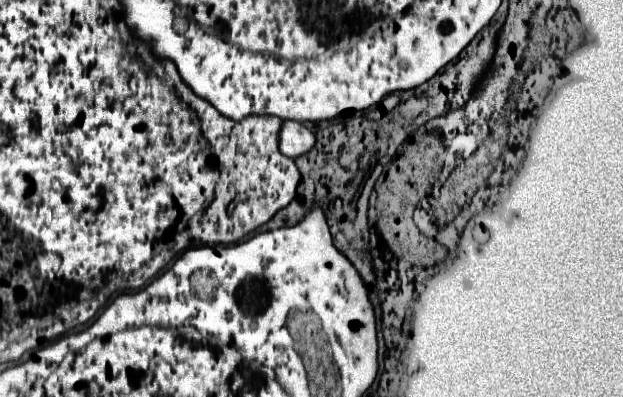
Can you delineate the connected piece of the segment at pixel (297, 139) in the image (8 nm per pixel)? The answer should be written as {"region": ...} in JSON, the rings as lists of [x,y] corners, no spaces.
{"region":[[[286,120],[280,130],[280,152],[290,158],[298,158],[308,154],[316,144],[314,132],[310,132],[304,124]]]}

